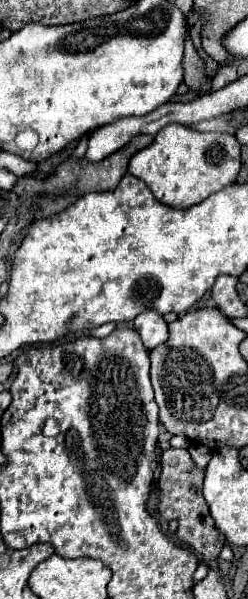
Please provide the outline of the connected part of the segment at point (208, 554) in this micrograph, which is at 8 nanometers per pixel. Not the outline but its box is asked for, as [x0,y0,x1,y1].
[159,449,225,563]

